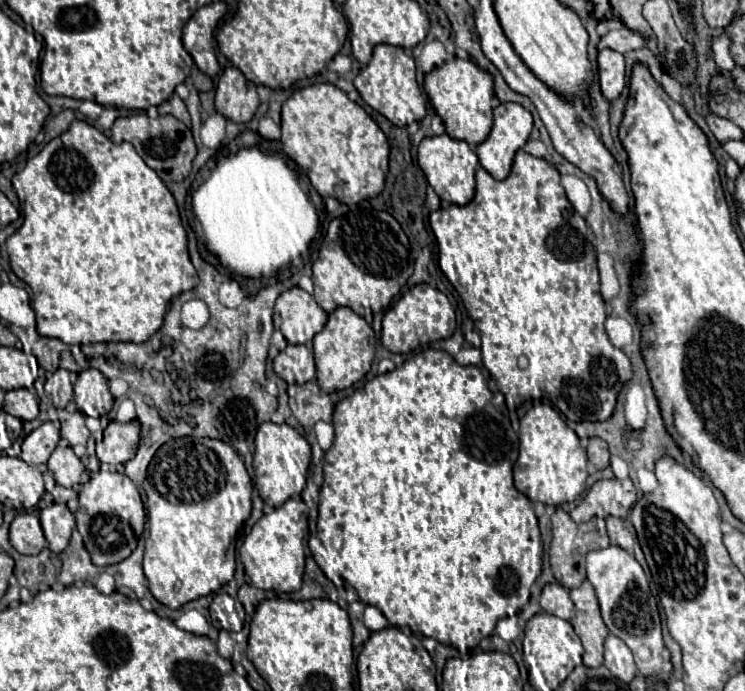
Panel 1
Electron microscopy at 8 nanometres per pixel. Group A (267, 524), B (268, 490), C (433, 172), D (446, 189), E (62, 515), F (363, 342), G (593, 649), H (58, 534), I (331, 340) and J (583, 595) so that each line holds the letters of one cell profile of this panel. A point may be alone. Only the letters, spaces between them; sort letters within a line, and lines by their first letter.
A
B
C D
E H
F I
G J

